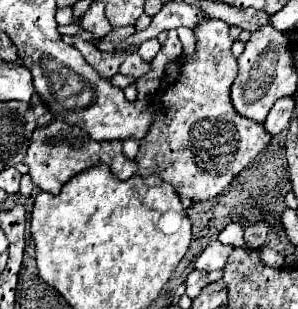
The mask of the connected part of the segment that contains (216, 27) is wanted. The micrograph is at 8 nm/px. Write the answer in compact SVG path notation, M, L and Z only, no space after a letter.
M207 20L195 28L197 36L197 52L193 60L177 58L171 66L165 68L165 76L161 78L161 86L155 94L155 122L143 140L143 146L137 154L137 174L151 176L157 174L165 182L169 182L179 196L187 196L193 204L215 198L221 194L233 178L251 164L261 150L265 150L271 142L271 136L265 132L263 124L255 124L243 116L239 116L231 104L229 88L235 80L237 60L231 54L233 40L229 38L229 26L221 20Z

